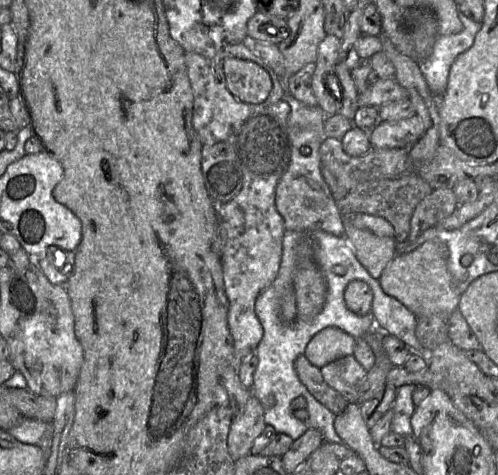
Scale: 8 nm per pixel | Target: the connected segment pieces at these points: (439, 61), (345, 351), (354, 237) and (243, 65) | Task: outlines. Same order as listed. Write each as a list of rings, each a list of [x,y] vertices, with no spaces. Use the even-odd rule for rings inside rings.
[[[458,10],[458,17],[463,24],[459,33],[441,35],[437,38],[432,54],[425,60],[418,62],[419,68],[434,95],[443,95],[447,88],[449,72],[456,57],[468,50],[482,23],[468,18]]]
[[[327,327],[316,334],[307,344],[303,356],[319,369],[353,355],[356,339],[337,327]]]
[[[343,215],[344,235],[350,241],[356,257],[369,274],[379,279],[387,264],[398,254],[394,237],[377,236],[367,229],[356,228]]]
[[[229,58],[224,63],[224,73],[227,89],[238,101],[258,104],[271,92],[269,73],[252,61]]]

